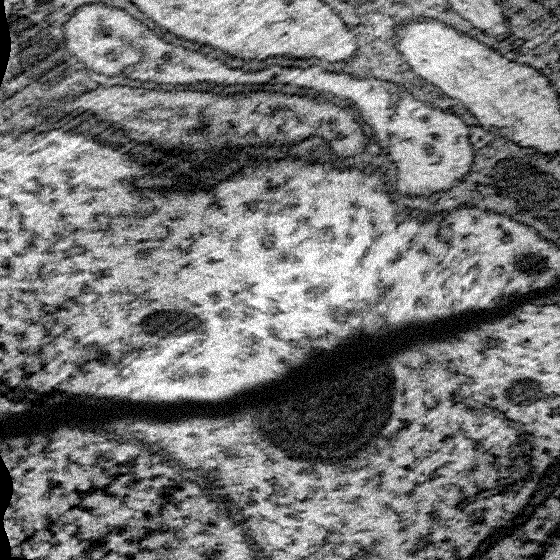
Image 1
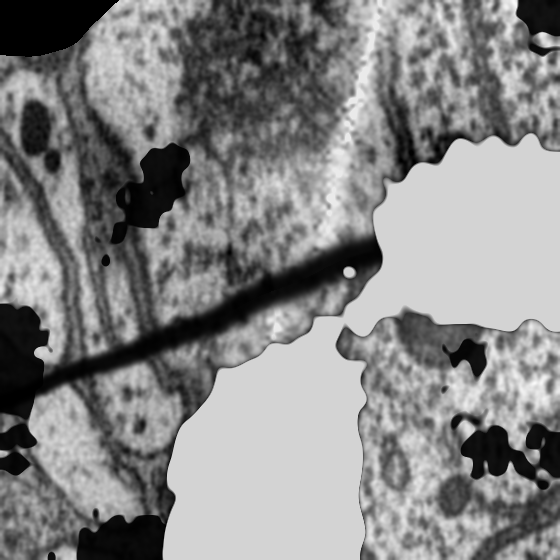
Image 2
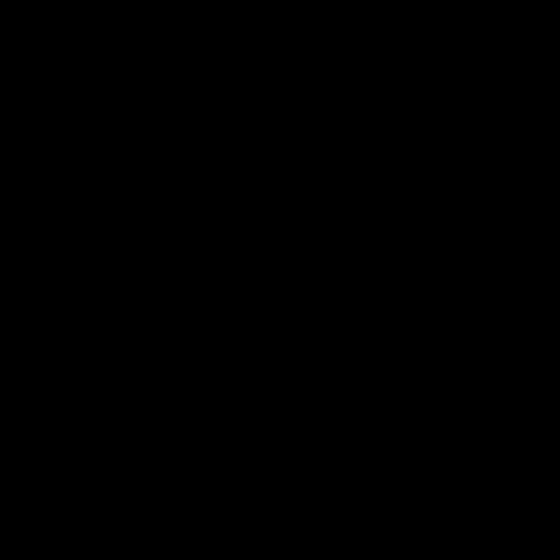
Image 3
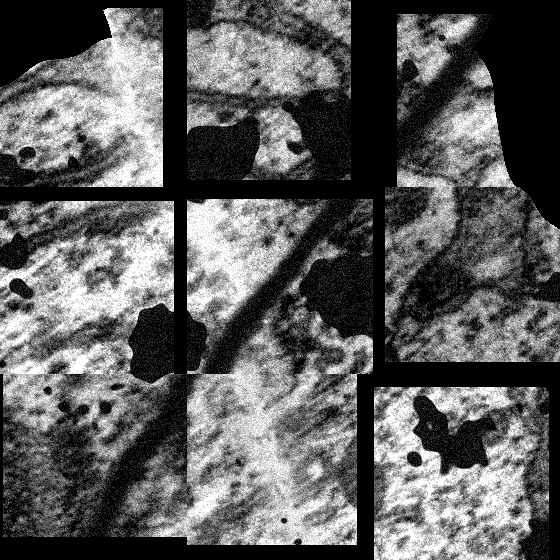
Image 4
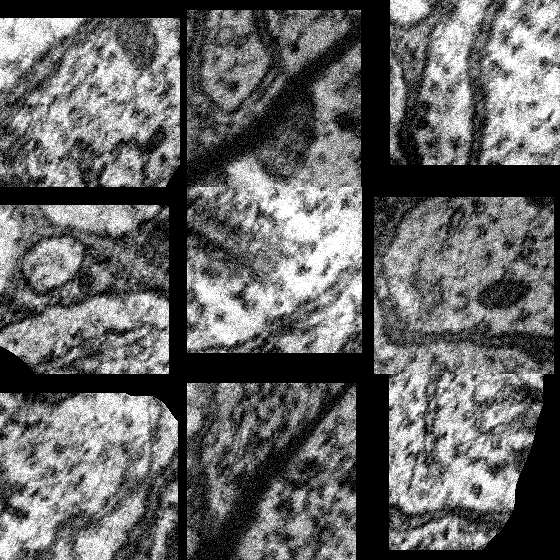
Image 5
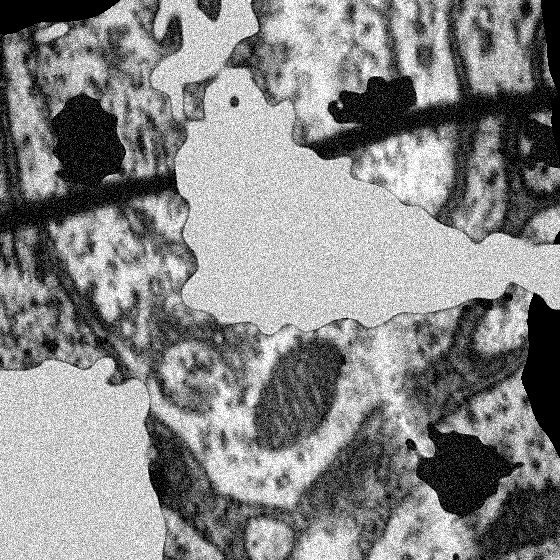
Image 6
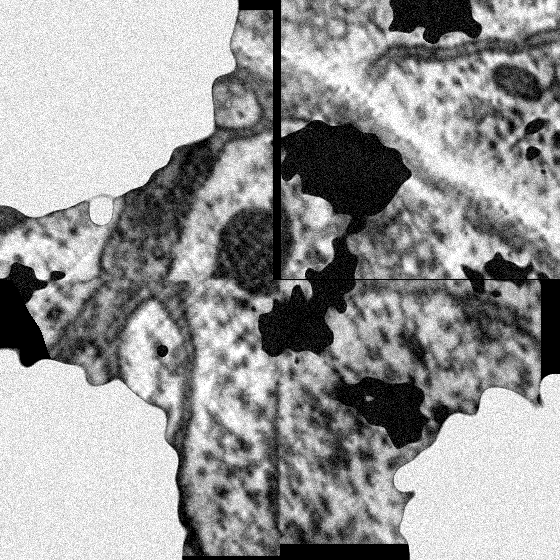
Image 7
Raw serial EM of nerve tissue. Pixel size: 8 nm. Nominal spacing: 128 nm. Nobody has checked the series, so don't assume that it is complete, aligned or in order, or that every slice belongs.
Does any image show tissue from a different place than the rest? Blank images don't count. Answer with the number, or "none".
none

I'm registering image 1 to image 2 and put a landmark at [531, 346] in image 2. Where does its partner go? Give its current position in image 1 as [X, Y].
[376, 502]

